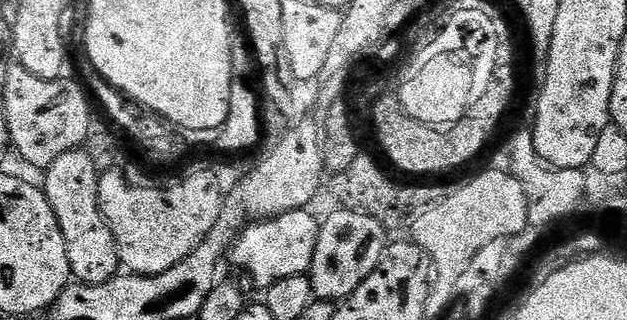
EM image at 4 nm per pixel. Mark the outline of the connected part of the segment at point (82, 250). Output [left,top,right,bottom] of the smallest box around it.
[44,149,120,285]

